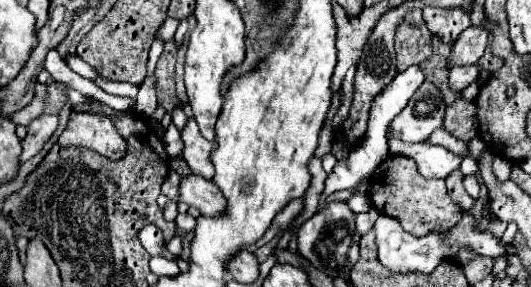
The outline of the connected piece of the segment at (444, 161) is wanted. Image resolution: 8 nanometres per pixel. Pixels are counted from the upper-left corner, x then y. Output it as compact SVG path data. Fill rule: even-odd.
M391 140L389 144L391 154L403 154L417 162L419 172L425 178L447 178L453 170L459 168L461 156L445 150L443 146L431 146L431 144L405 144L401 140Z

